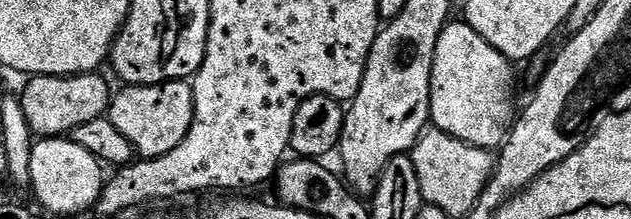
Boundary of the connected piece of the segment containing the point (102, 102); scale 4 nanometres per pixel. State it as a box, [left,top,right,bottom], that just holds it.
[19,74,114,138]

